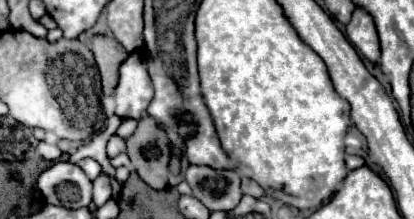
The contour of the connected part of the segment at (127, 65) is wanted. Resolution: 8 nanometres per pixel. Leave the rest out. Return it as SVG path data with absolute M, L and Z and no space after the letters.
M140 53L128 55L120 67L120 83L116 87L116 115L120 119L140 119L154 97L146 61Z

